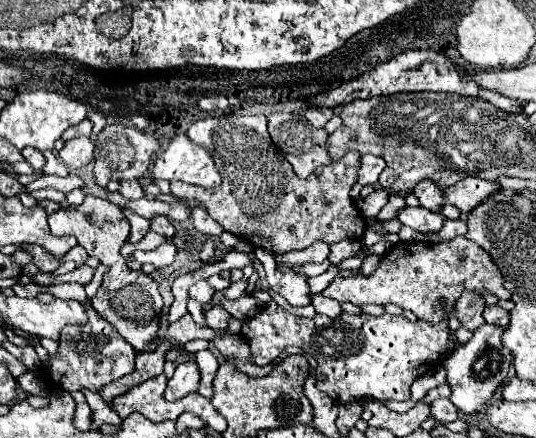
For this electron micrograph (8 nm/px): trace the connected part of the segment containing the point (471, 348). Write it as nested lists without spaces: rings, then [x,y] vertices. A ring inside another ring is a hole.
[[[483,324],[481,328],[475,330],[475,336],[471,338],[471,342],[467,342],[465,346],[459,346],[447,358],[447,382],[453,392],[451,402],[467,414],[479,412],[491,400],[497,386],[503,384],[503,380],[507,378],[507,372],[511,366],[511,352],[503,348],[501,334],[503,334],[501,326]]]

